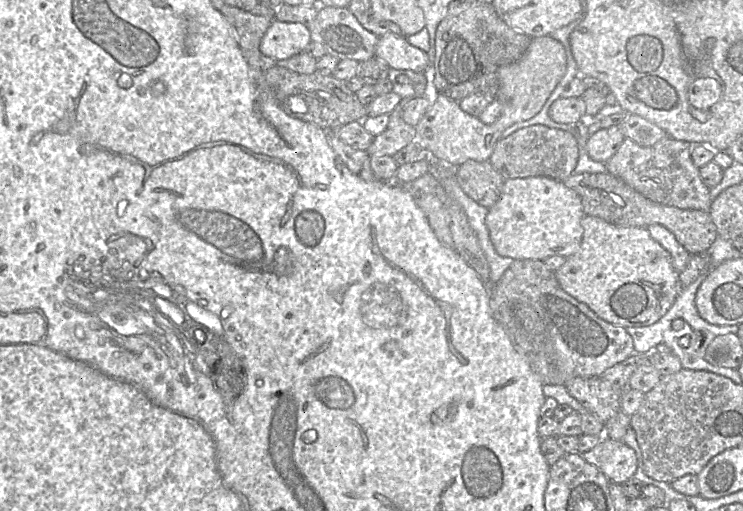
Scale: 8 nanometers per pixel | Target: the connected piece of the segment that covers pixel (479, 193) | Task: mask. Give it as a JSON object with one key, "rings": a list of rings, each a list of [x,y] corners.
{"rings":[[[467,160],[456,167],[455,174],[464,193],[487,208],[499,200],[506,180],[489,160]]]}

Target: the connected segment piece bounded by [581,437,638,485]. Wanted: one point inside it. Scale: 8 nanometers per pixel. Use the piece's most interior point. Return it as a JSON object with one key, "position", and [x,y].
{"position":[618,462]}

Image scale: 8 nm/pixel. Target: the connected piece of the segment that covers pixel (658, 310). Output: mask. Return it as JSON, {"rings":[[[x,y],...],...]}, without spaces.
{"rings":[[[584,215],[579,249],[555,271],[562,289],[613,325],[644,327],[660,320],[674,304],[680,283],[670,253],[654,240],[647,227],[616,226]]]}

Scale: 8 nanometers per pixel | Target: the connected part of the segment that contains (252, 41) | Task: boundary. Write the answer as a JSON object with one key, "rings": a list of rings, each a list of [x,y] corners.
{"rings":[[[225,3],[220,12],[232,26],[239,48],[248,65],[262,70],[276,65],[277,60],[263,55],[259,49],[260,41],[272,22],[270,18],[254,15]]]}

